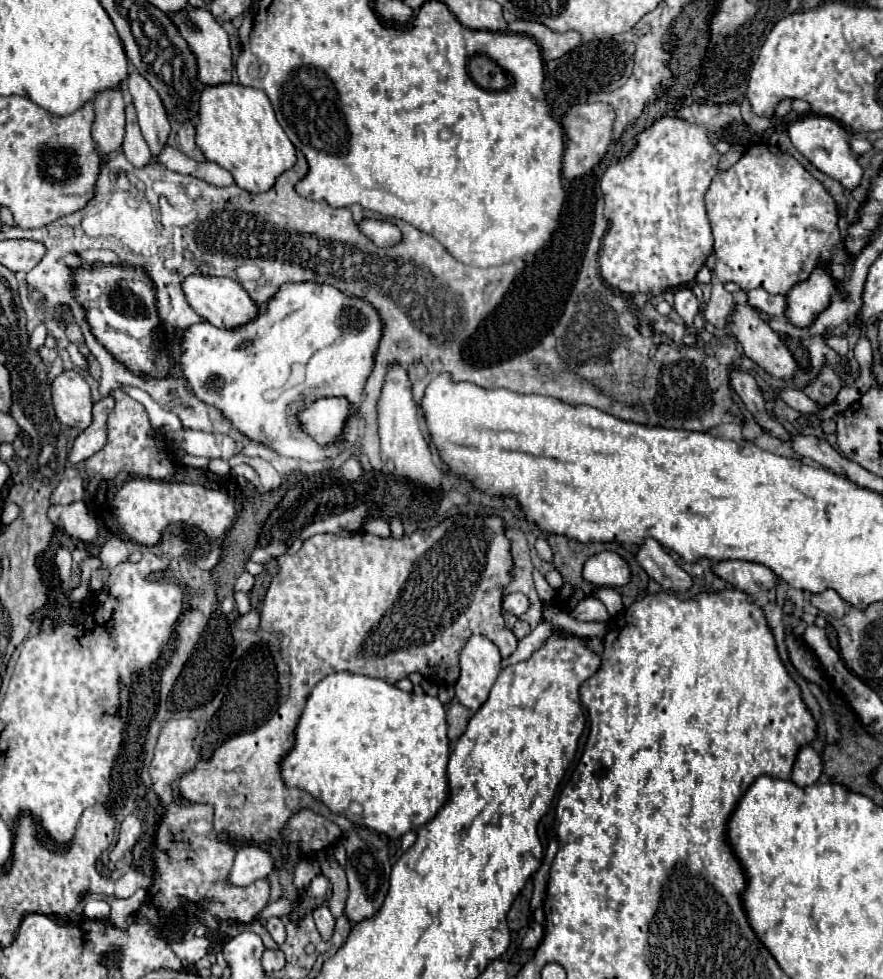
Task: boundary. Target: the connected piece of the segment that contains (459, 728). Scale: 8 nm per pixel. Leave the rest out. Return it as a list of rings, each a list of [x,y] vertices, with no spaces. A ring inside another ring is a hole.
[[[451,703],[449,705],[447,723],[449,723],[449,739],[451,739],[451,743],[455,743],[459,739],[459,735],[465,731],[471,715],[473,713],[467,707],[463,707],[461,703]]]

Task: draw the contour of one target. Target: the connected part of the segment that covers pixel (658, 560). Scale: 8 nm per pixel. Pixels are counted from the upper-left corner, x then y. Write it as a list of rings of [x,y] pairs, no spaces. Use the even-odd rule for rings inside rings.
[[[645,539],[635,559],[647,571],[647,575],[661,583],[665,589],[681,593],[687,591],[693,583],[691,577],[673,561],[673,557],[655,539]]]

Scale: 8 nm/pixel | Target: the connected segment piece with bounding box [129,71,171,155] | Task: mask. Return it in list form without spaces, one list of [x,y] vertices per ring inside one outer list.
[[[137,71],[129,73],[129,91],[133,97],[133,105],[137,109],[141,133],[143,133],[149,149],[153,151],[153,155],[157,155],[163,149],[163,145],[167,143],[167,135],[171,129],[165,107],[159,99],[159,93]]]

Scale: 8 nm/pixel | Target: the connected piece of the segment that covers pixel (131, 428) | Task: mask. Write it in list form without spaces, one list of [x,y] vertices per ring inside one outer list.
[[[119,389],[113,391],[113,397],[117,405],[109,415],[109,423],[107,423],[107,431],[109,431],[107,445],[87,459],[87,473],[101,475],[107,481],[113,481],[121,471],[127,471],[139,477],[149,477],[149,479],[169,479],[175,473],[173,455],[167,443],[163,441],[163,437],[159,437],[151,429],[145,407]]]

